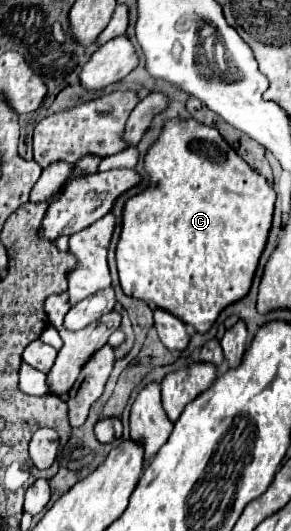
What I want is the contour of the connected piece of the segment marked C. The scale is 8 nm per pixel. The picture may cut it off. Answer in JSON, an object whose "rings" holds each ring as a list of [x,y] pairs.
{"rings":[[[167,119],[165,127],[159,135],[159,139],[147,149],[145,161],[143,161],[145,171],[149,173],[150,187],[137,193],[135,197],[129,197],[125,201],[123,207],[123,225],[121,225],[121,235],[119,235],[119,243],[117,243],[117,251],[115,251],[115,261],[117,261],[117,269],[119,269],[119,281],[123,287],[123,293],[149,301],[153,303],[153,307],[165,307],[169,313],[173,313],[175,317],[179,317],[181,321],[189,323],[195,331],[205,333],[213,321],[217,319],[219,311],[223,307],[227,307],[229,303],[241,299],[247,295],[249,287],[251,287],[251,279],[259,261],[259,255],[265,247],[265,239],[267,239],[267,231],[271,227],[271,217],[273,217],[273,203],[275,203],[275,191],[273,187],[261,177],[257,175],[227,143],[225,139],[219,135],[219,131],[215,127],[207,127],[203,123],[199,123],[197,119]]]}

